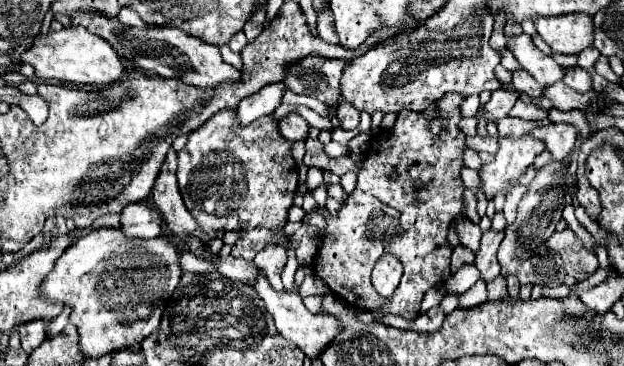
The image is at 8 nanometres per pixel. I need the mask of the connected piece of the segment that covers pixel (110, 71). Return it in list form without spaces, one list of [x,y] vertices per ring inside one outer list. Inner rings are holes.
[[[63,27],[61,31],[49,31],[49,35],[35,37],[35,43],[19,57],[19,63],[29,63],[35,69],[35,77],[43,81],[61,81],[61,83],[79,83],[79,85],[97,85],[107,87],[123,79],[125,65],[115,49],[101,37],[89,33],[85,27]]]

